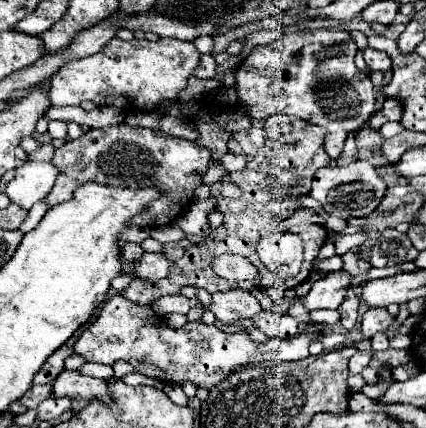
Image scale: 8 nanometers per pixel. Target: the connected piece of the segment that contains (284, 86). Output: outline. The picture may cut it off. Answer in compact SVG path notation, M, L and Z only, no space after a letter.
M285 28L277 42L255 46L241 62L235 74L239 98L249 106L251 118L283 112L327 128L325 150L331 160L337 160L347 134L359 130L371 118L371 112L375 112L375 86L355 66L355 54L357 46L345 30Z

